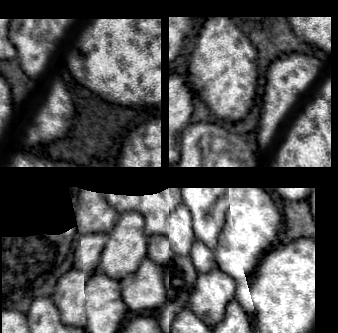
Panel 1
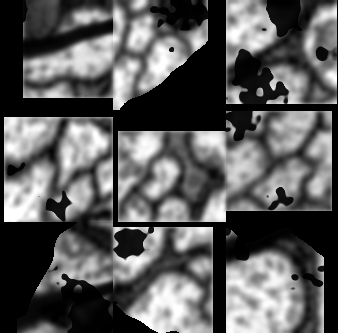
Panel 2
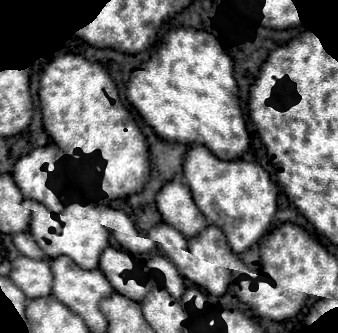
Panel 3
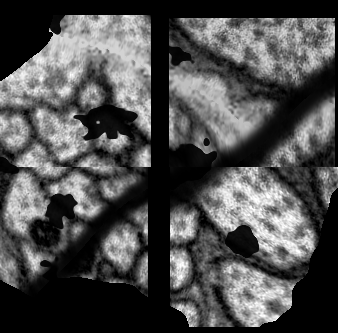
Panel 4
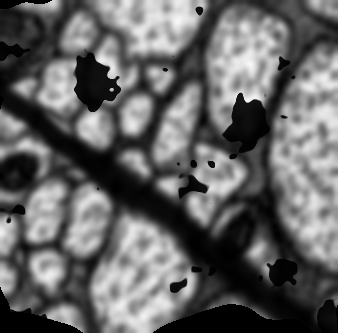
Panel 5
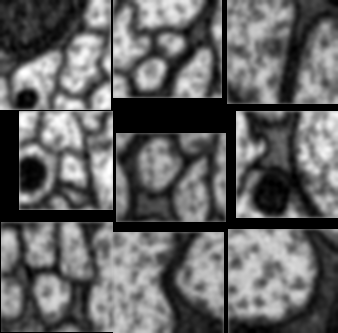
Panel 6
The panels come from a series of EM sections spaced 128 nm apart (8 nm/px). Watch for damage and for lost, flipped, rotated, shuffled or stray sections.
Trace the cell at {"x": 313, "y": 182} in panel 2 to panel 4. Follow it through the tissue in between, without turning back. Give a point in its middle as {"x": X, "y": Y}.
{"x": 76, "y": 191}

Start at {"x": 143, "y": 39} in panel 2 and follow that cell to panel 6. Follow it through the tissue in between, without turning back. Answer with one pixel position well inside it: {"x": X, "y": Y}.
{"x": 59, "y": 130}

